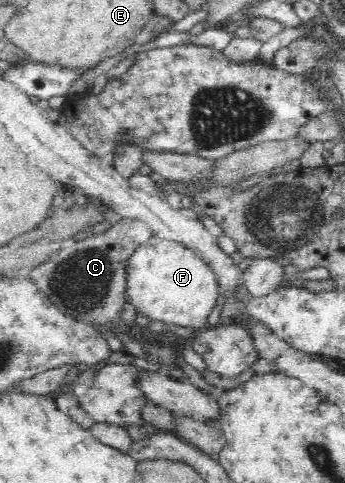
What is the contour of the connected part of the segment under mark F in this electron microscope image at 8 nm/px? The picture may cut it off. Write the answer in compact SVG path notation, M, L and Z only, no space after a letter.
M152 236L128 259L126 293L139 315L167 325L202 330L208 325L217 298L218 283L209 266L182 243Z

